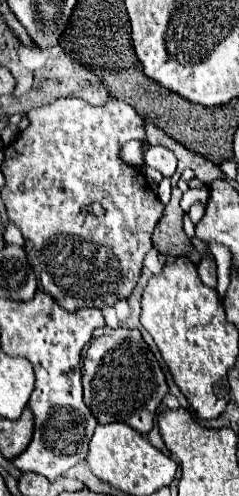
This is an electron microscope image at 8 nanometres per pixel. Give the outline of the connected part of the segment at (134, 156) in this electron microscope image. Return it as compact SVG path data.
M132 140L132 142L126 142L122 148L120 148L120 160L130 164L130 166L144 166L144 152L142 152L142 142L140 140Z

